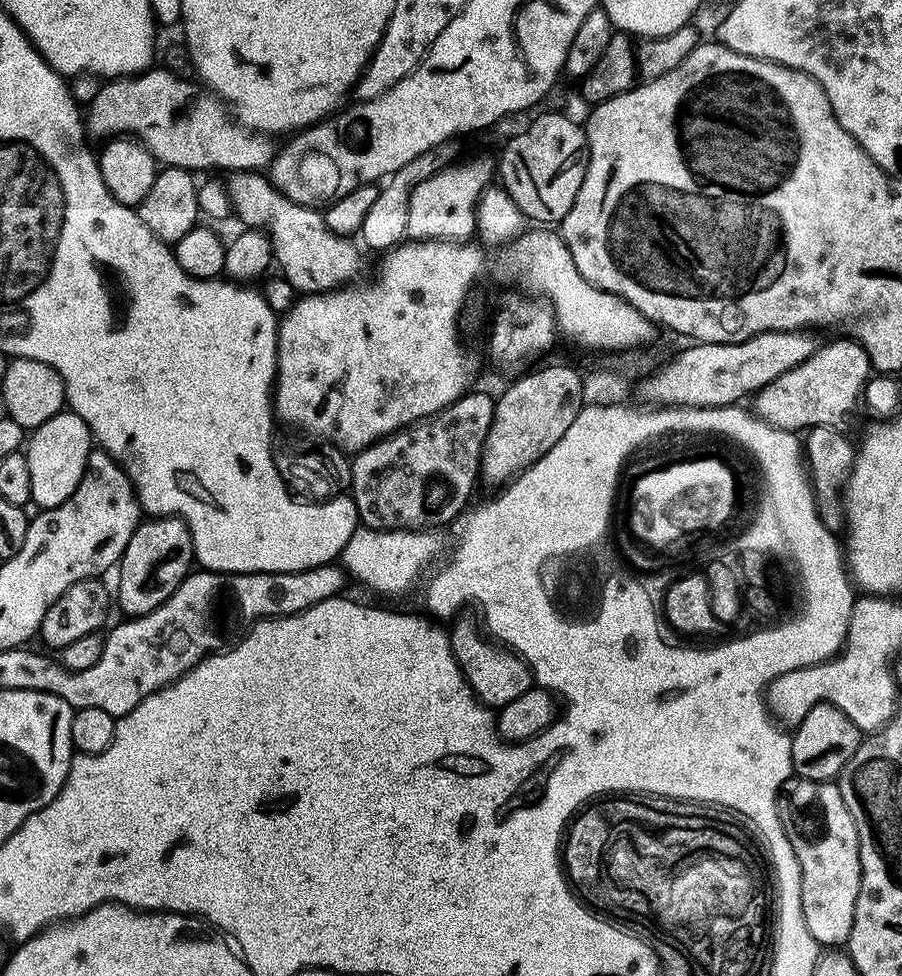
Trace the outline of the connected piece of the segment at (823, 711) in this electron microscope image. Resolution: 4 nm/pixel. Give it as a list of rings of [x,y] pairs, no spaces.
[[[819,704],[814,706],[795,725],[791,733],[792,738],[792,770],[797,777],[802,779],[835,781],[840,771],[854,758],[862,739],[859,726],[850,722],[842,710],[833,704]]]

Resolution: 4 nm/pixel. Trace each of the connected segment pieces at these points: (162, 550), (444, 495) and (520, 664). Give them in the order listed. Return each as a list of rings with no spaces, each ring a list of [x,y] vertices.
[[[153,516],[141,519],[126,550],[120,556],[120,581],[114,584],[114,596],[120,599],[125,617],[148,615],[176,590],[193,567],[192,535],[181,516]]]
[[[469,391],[441,412],[435,412],[407,428],[383,436],[351,457],[352,483],[350,495],[356,503],[361,525],[370,528],[414,528],[440,526],[455,521],[469,507],[468,499],[481,475],[480,456],[484,453],[486,434],[494,418],[496,402],[493,393]]]
[[[456,618],[451,621],[450,639],[452,641],[452,653],[470,686],[476,699],[481,704],[499,710],[505,708],[514,698],[526,694],[526,690],[534,687],[532,671],[528,664],[511,648],[496,643],[482,631],[481,625],[475,619],[460,620]]]

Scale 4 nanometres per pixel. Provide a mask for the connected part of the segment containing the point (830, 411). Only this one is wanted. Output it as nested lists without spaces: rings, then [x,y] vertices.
[[[851,338],[832,340],[829,344],[821,343],[816,352],[810,354],[804,362],[786,370],[784,374],[774,378],[766,387],[755,393],[756,406],[754,406],[754,412],[766,424],[793,433],[799,433],[800,428],[809,430],[814,427],[840,426],[843,420],[855,410],[856,403],[858,405],[861,403],[862,393],[869,379],[868,352],[863,346]]]

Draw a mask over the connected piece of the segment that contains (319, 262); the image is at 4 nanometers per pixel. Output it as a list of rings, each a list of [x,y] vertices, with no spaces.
[[[232,172],[226,180],[227,197],[231,201],[231,211],[234,216],[252,230],[263,230],[269,242],[272,243],[272,254],[275,267],[281,268],[283,279],[290,282],[297,293],[311,294],[313,292],[330,292],[334,288],[347,286],[357,279],[356,276],[364,268],[364,260],[360,252],[347,236],[334,234],[326,226],[323,215],[317,209],[307,208],[288,200],[273,186],[267,175],[255,172]]]

